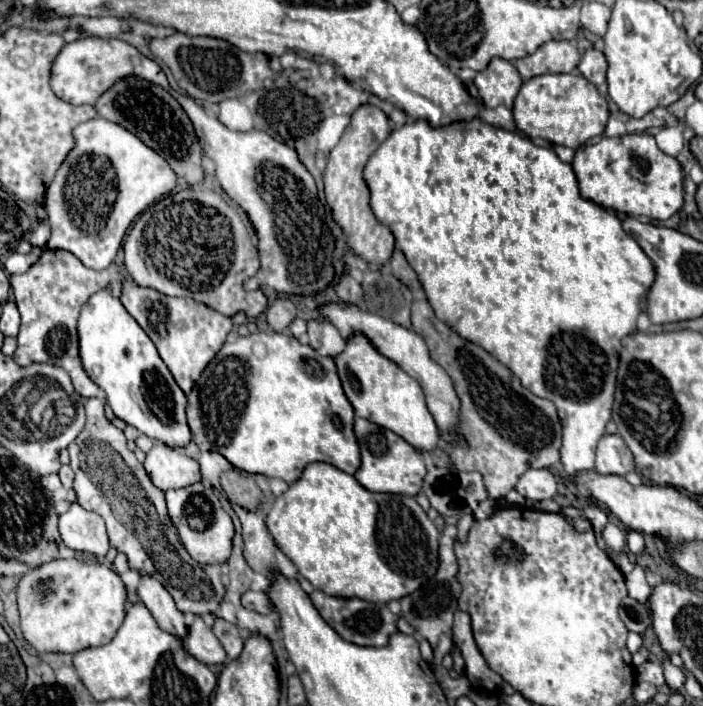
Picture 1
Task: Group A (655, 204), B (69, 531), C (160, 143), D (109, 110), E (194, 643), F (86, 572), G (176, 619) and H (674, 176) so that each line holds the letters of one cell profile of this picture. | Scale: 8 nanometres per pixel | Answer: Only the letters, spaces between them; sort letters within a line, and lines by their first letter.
A H
B
C D
E
F
G

